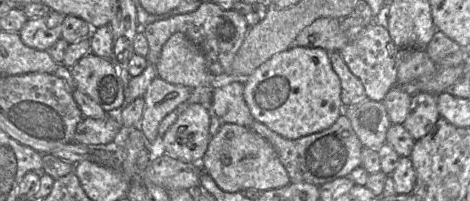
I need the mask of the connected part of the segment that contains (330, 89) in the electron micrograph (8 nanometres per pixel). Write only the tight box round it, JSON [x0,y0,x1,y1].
[243,46,344,140]

